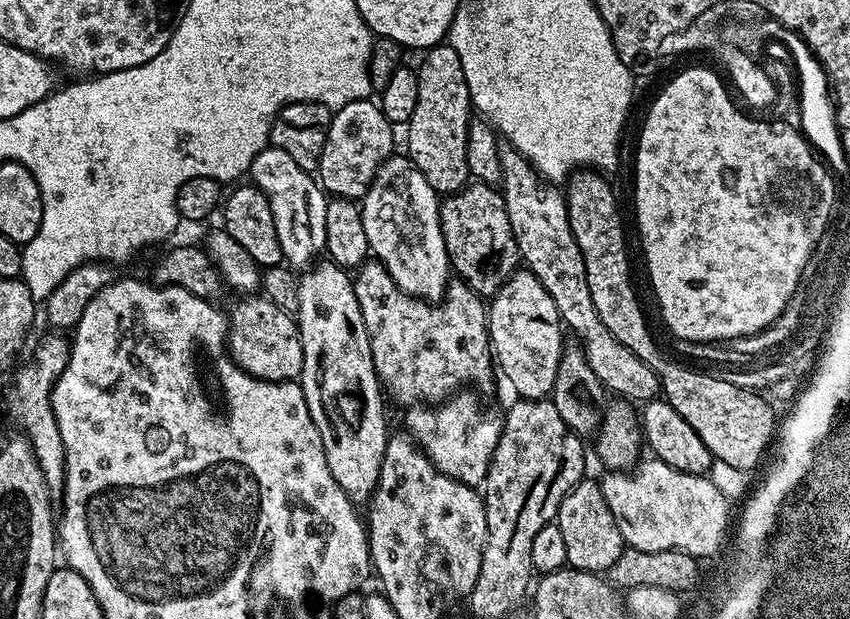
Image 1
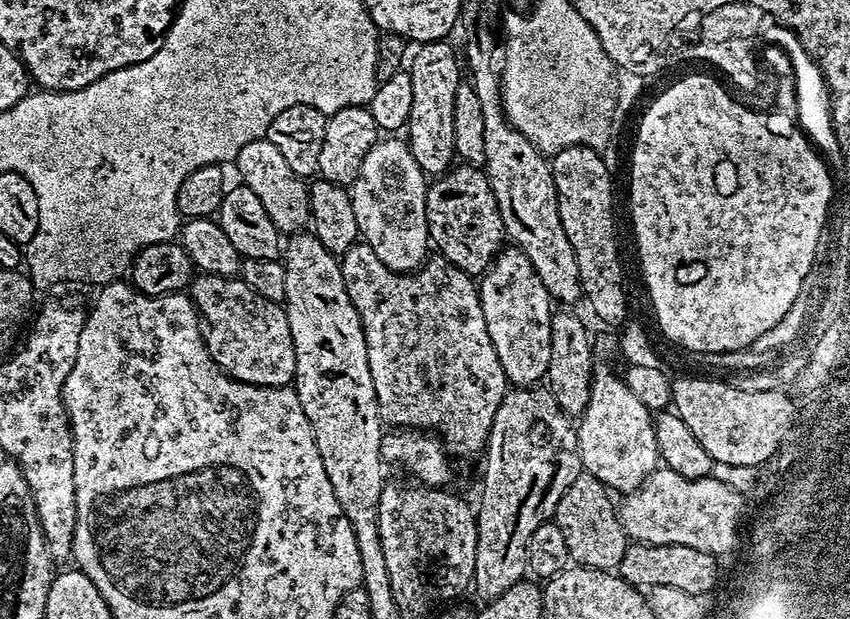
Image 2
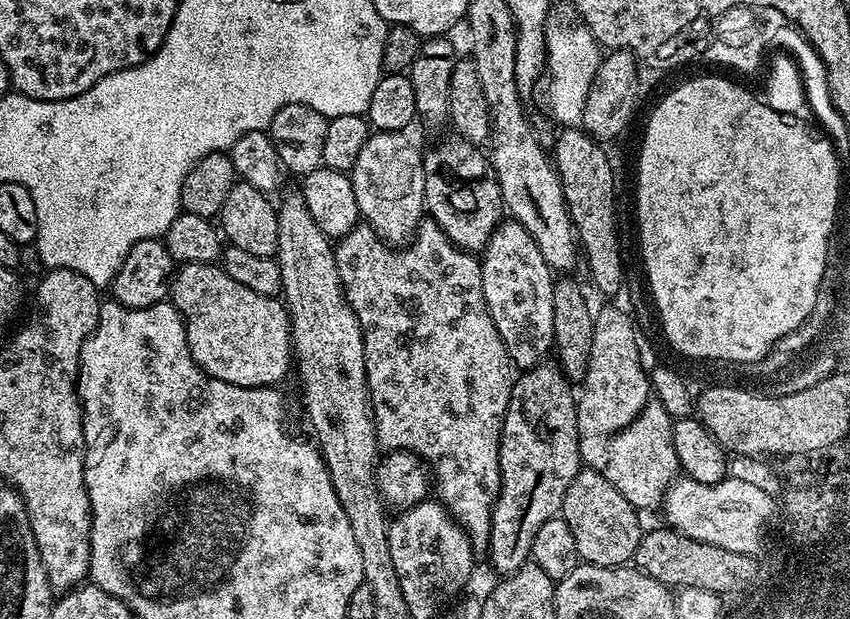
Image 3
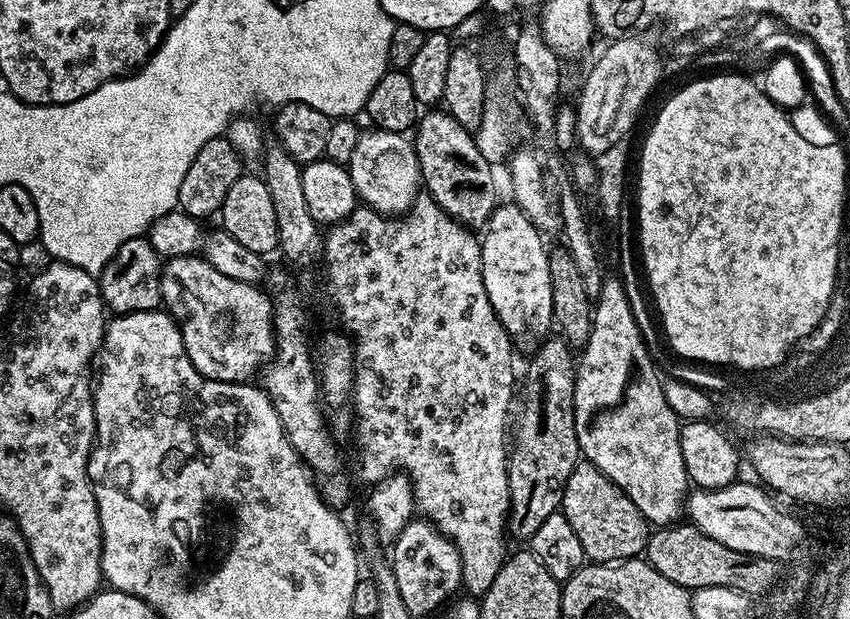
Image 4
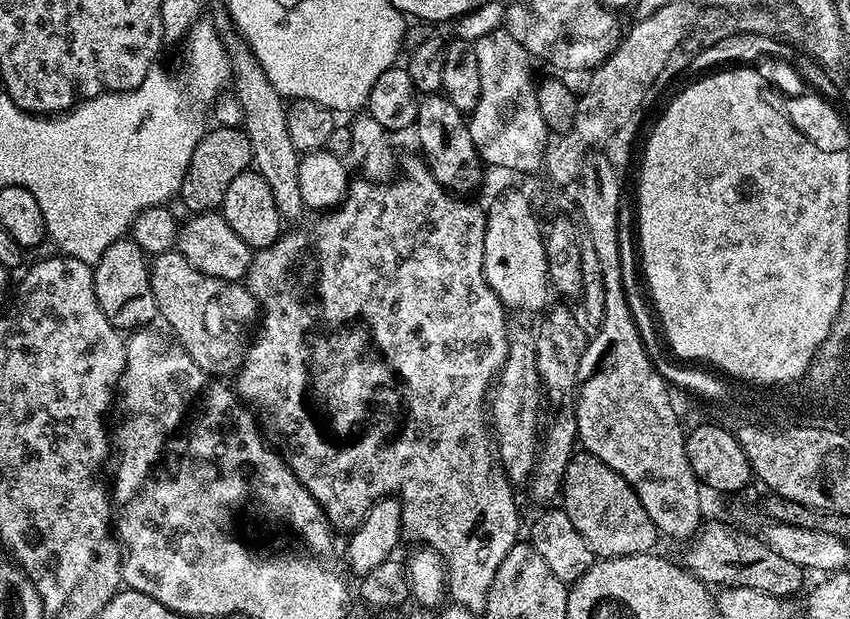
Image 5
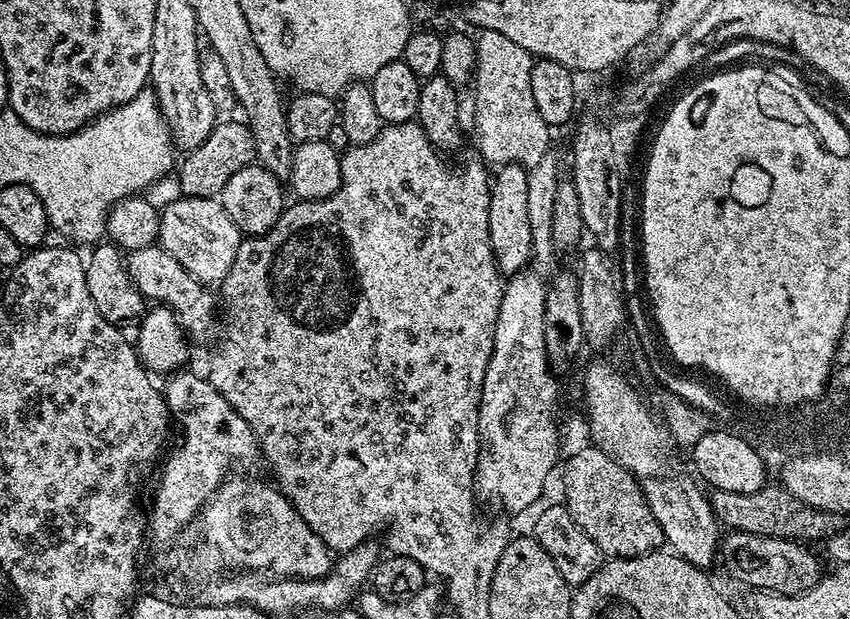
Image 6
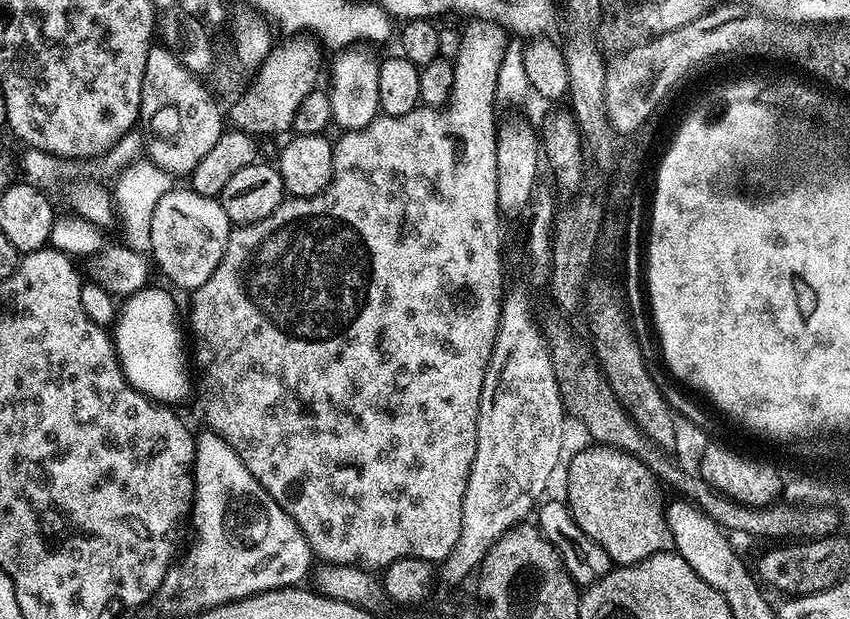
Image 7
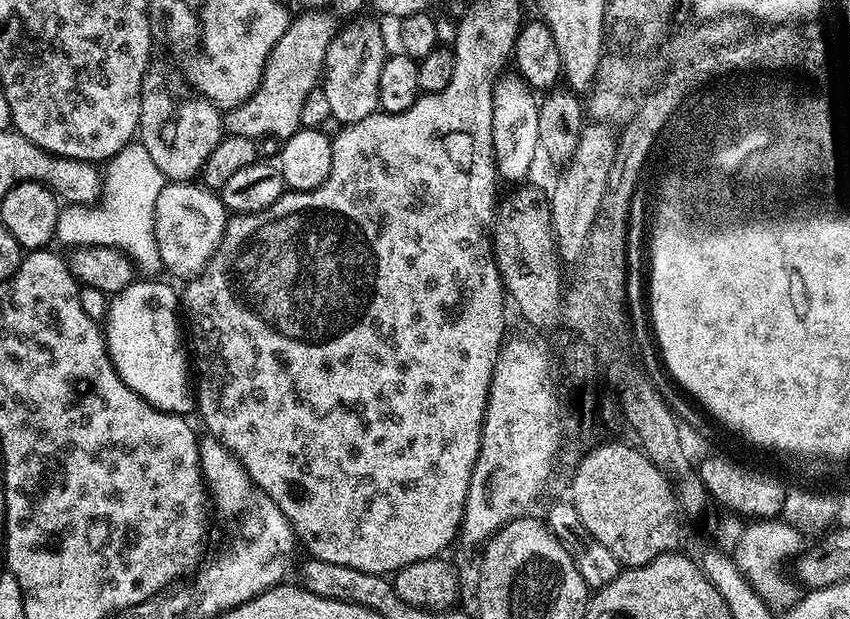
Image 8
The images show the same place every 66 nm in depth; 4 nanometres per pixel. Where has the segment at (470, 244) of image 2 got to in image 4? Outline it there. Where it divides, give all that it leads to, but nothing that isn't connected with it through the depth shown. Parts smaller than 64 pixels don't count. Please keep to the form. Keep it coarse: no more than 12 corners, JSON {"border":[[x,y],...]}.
{"border":[[447,110],[414,128],[423,187],[459,224],[498,203],[493,165]]}

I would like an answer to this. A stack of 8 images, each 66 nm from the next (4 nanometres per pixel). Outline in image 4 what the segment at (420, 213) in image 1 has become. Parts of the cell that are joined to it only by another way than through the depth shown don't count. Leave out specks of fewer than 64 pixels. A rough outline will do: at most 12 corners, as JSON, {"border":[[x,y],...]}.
{"border":[[359,133],[346,165],[357,197],[403,215],[420,192],[415,145]]}

